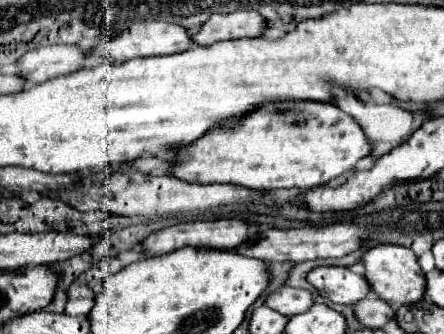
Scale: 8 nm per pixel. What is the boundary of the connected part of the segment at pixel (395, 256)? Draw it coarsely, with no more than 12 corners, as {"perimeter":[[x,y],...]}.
{"perimeter":[[376,244],[360,258],[388,304],[420,302],[424,274],[410,248]]}

